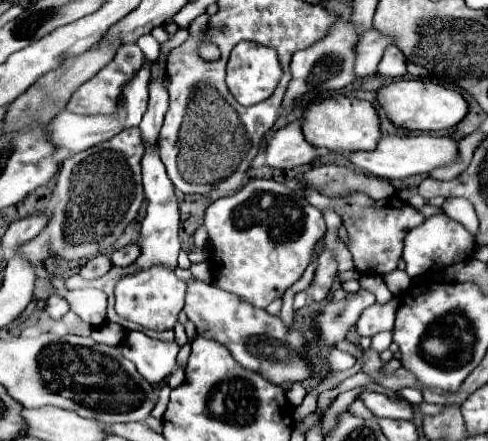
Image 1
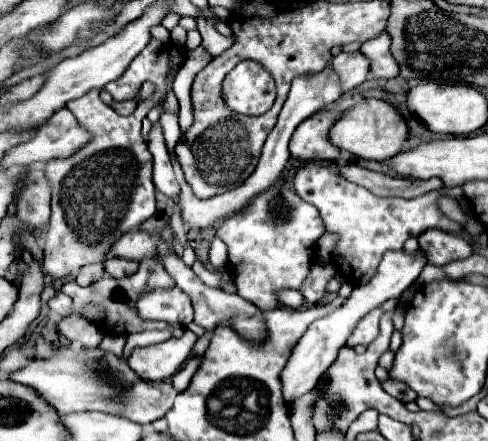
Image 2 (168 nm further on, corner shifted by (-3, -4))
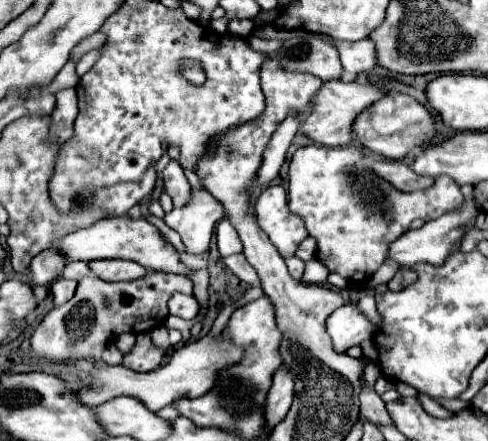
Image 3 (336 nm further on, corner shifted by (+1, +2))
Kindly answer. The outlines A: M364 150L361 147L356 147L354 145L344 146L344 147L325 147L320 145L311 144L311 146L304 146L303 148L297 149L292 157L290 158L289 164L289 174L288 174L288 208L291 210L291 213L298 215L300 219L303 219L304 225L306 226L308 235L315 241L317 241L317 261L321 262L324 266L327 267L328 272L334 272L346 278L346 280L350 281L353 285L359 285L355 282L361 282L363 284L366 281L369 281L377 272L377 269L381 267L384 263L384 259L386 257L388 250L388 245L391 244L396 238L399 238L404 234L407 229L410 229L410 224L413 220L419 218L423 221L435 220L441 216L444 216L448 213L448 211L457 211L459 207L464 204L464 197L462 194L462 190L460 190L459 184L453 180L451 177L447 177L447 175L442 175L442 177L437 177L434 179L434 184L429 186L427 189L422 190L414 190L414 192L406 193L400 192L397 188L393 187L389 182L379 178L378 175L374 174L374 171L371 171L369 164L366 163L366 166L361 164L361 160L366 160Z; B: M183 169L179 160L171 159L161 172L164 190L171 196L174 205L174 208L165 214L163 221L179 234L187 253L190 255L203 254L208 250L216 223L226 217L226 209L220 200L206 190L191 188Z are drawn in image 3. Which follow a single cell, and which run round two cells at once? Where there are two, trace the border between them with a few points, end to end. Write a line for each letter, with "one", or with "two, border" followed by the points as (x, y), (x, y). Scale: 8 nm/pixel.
A: one
B: two, border (190, 187), (189, 197), (186, 202), (181, 206), (174, 207)

